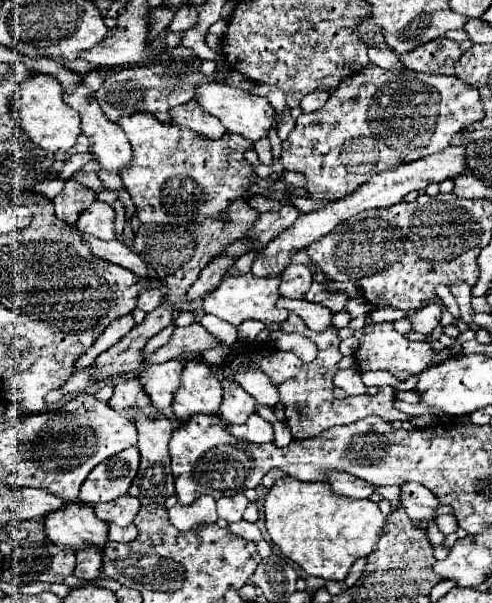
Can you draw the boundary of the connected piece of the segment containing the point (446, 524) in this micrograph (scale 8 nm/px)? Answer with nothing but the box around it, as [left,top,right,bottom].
[435,515,457,535]

